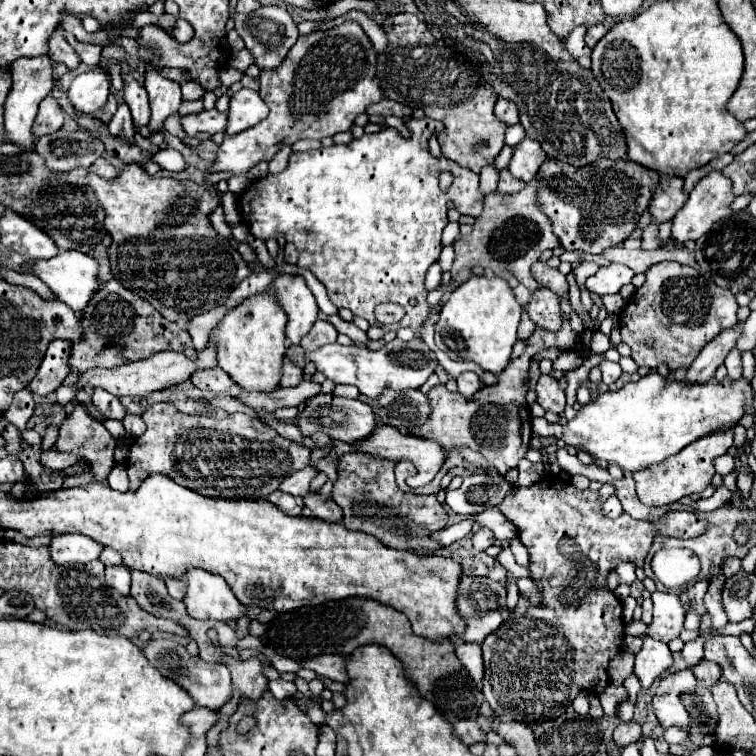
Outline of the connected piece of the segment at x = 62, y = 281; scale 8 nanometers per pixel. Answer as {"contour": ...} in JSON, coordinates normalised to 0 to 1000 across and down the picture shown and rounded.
{"contour":[[[81,332],[75,340],[54,343],[54,345],[36,345],[28,356],[28,361],[41,361],[52,366],[78,398],[91,403],[97,411],[110,411],[120,396],[120,390],[131,382],[131,374],[126,372],[128,364],[128,345],[120,337],[102,335],[102,332]]]}

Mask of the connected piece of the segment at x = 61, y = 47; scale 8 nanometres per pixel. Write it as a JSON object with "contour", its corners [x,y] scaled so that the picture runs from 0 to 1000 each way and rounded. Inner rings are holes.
{"contour":[[[70,44],[67,52],[65,52],[65,70],[62,70],[70,81],[81,81],[89,86],[91,94],[99,94],[104,86],[107,86],[107,78],[104,73],[99,70],[99,65],[83,52],[81,44]]]}

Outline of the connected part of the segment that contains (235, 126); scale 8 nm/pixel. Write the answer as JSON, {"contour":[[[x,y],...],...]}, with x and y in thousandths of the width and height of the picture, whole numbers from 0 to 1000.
{"contour":[[[316,118],[306,126],[303,136],[303,163],[300,163],[300,179],[311,179],[316,173],[324,173],[335,165],[340,165],[345,157],[351,157],[356,149],[351,134],[343,128],[335,118]]]}

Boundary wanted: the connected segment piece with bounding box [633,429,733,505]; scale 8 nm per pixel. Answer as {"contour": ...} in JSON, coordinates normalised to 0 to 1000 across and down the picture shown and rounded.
{"contour":[[[951,567],[948,573],[938,573],[917,586],[911,586],[906,594],[901,594],[896,602],[882,604],[880,610],[869,615],[858,615],[843,626],[837,626],[843,636],[843,657],[853,668],[882,668],[890,663],[898,663],[906,655],[927,652],[946,628],[943,607],[956,602],[970,589],[970,567]]]}

